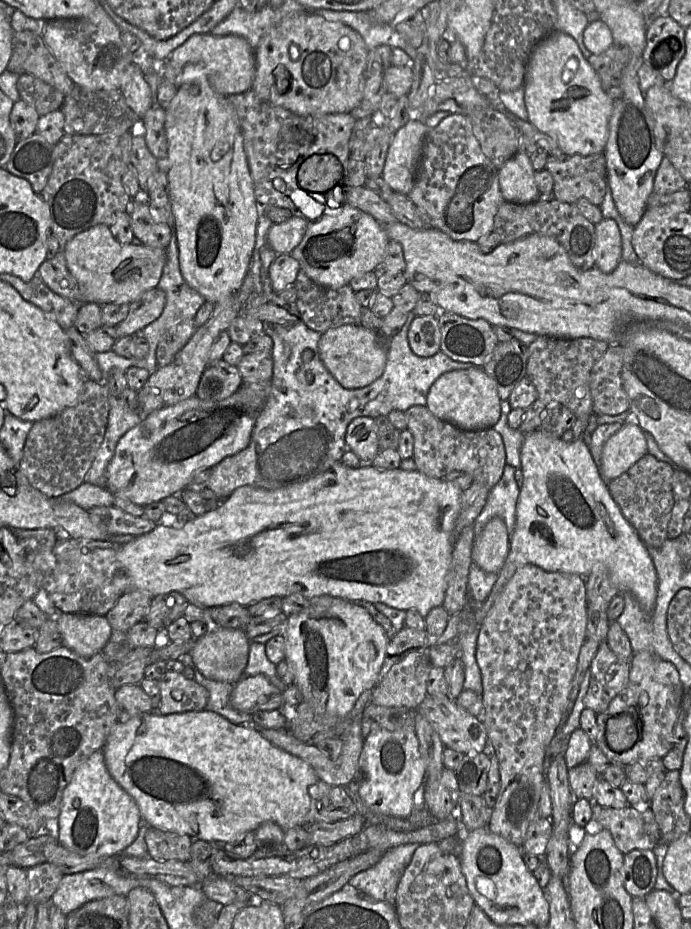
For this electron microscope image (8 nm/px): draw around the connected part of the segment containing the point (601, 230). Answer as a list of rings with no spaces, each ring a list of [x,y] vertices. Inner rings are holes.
[[[603,218],[595,225],[596,267],[604,273],[613,272],[622,260],[622,239],[618,224]]]

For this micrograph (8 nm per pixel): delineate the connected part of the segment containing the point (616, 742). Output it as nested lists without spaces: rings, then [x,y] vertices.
[[[631,715],[611,717],[606,724],[606,742],[615,752],[631,749],[639,738],[635,720]]]

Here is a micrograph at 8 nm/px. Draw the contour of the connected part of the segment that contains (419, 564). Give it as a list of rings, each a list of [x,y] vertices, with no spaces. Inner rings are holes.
[[[337,462],[324,472],[278,489],[239,487],[225,498],[221,505],[203,515],[195,516],[186,523],[178,521],[172,526],[158,523],[152,531],[123,544],[117,552],[117,561],[130,579],[129,590],[143,591],[153,598],[161,594],[179,592],[189,604],[202,608],[220,607],[232,603],[248,607],[265,598],[284,598],[299,593],[308,600],[329,595],[352,602],[381,602],[404,611],[415,609],[425,618],[433,608],[441,606],[445,598],[446,576],[450,570],[454,548],[453,530],[460,511],[462,492],[456,484],[445,479],[428,477],[418,470],[406,471],[401,468],[380,470],[371,463],[361,463],[359,467],[351,468],[342,462]]]

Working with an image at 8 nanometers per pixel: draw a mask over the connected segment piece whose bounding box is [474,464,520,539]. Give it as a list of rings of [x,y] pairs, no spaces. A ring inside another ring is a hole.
[[[506,464],[497,484],[490,490],[487,501],[474,522],[474,539],[494,517],[501,518],[509,536],[516,526],[516,505],[520,488],[515,480],[515,468]]]

